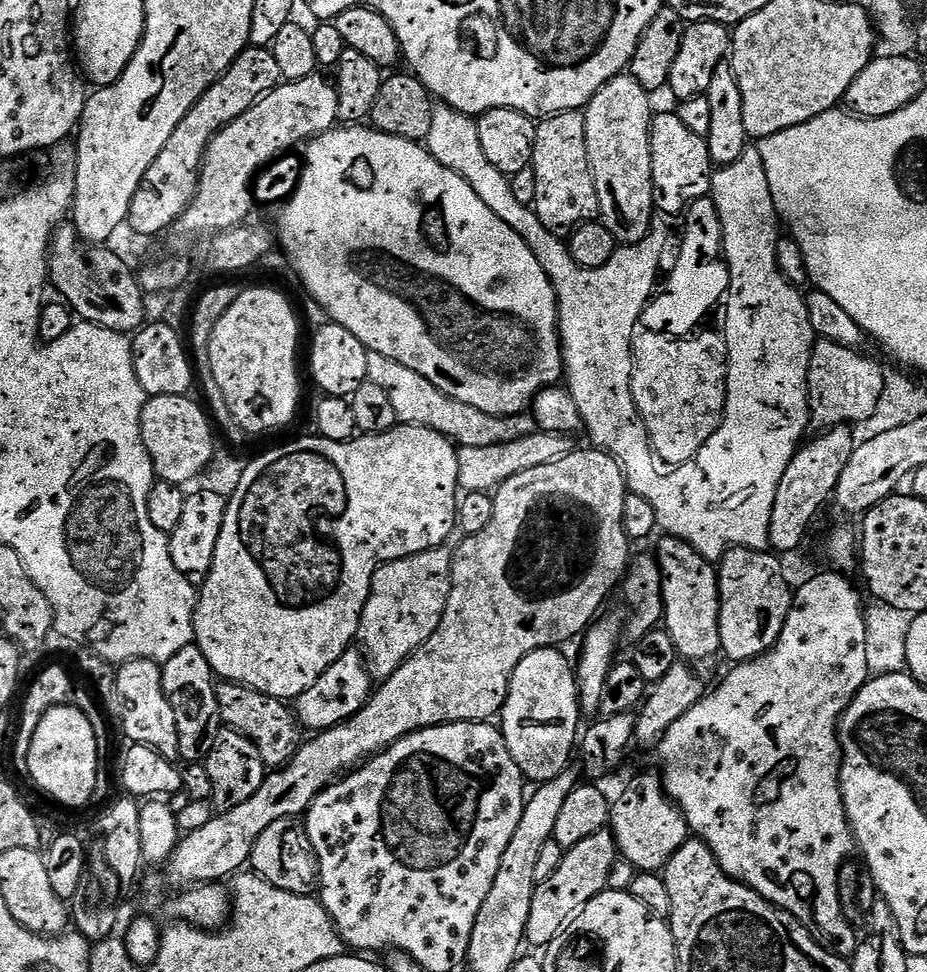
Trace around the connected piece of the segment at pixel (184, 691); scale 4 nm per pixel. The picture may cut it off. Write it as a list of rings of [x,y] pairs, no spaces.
[[[195,643],[186,645],[175,652],[162,664],[162,686],[166,698],[170,702],[171,719],[178,722],[178,738],[180,739],[180,760],[196,762],[207,757],[214,746],[214,738],[222,727],[218,698],[216,697],[217,681],[210,662],[206,662],[206,654],[196,647]]]

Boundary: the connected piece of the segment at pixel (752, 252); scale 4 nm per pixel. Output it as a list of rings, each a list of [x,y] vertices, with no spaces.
[[[759,147],[745,148],[737,160],[717,167],[713,171],[710,197],[714,206],[717,207],[724,231],[723,258],[727,261],[729,268],[729,286],[725,290],[721,302],[712,308],[716,311],[716,340],[712,340],[712,344],[706,344],[706,340],[698,334],[698,328],[693,326],[690,329],[690,356],[694,358],[694,366],[700,364],[702,368],[712,368],[716,364],[716,368],[724,368],[724,376],[726,376],[724,378],[724,406],[718,413],[718,426],[711,438],[704,440],[697,447],[694,458],[686,458],[684,462],[668,462],[668,460],[662,460],[662,454],[658,448],[652,448],[652,430],[648,426],[650,422],[646,422],[646,418],[642,420],[640,406],[634,406],[634,402],[632,402],[632,412],[636,412],[636,420],[640,420],[640,428],[644,428],[644,452],[628,452],[628,460],[619,460],[619,462],[620,467],[624,470],[624,478],[628,481],[629,489],[638,493],[639,496],[644,496],[646,502],[650,502],[650,506],[654,506],[659,531],[661,533],[664,531],[664,534],[669,537],[691,544],[692,549],[698,554],[702,554],[702,558],[706,558],[709,562],[718,562],[730,548],[752,548],[755,552],[763,552],[770,545],[770,514],[774,514],[774,498],[778,494],[778,482],[782,482],[782,474],[786,474],[786,466],[790,466],[794,454],[802,447],[802,441],[805,439],[804,431],[809,431],[810,428],[808,371],[810,370],[814,333],[810,326],[810,314],[804,305],[801,289],[791,284],[779,270],[776,247],[782,237],[782,221],[776,214],[774,198],[770,194],[770,182],[766,182],[766,166],[762,166],[762,154]]]

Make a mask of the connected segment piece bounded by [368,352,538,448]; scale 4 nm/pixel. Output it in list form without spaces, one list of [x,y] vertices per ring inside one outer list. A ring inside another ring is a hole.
[[[377,352],[368,353],[368,380],[382,386],[382,390],[390,394],[390,403],[394,406],[394,414],[399,423],[426,426],[438,434],[447,436],[460,448],[498,446],[534,434],[538,430],[536,418],[531,414],[495,416],[485,414],[482,410],[474,410],[474,406],[466,406],[466,402],[458,402],[442,390],[438,390],[438,386],[422,378],[422,374]]]

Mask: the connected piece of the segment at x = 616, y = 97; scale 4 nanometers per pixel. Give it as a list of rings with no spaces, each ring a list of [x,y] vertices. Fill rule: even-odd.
[[[621,74],[602,86],[583,109],[586,154],[600,203],[598,216],[610,234],[624,246],[645,240],[654,219],[652,100],[653,97],[632,75]]]

